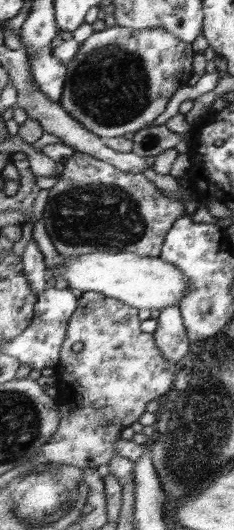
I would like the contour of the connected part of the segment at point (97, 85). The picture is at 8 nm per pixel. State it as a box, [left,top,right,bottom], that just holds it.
[59,23,195,137]

